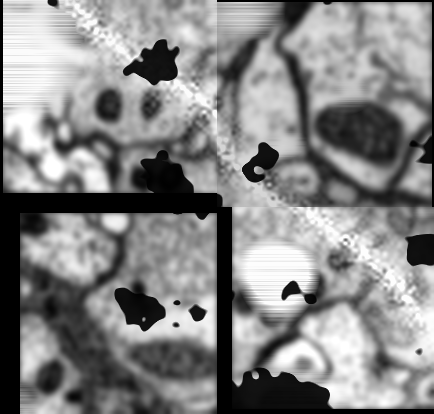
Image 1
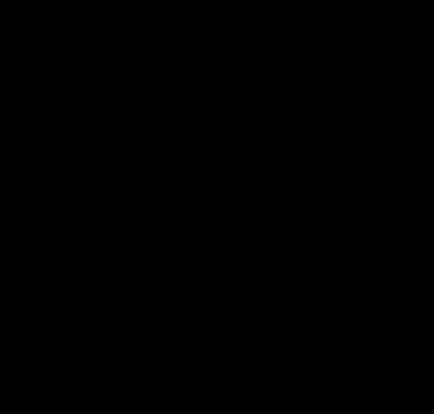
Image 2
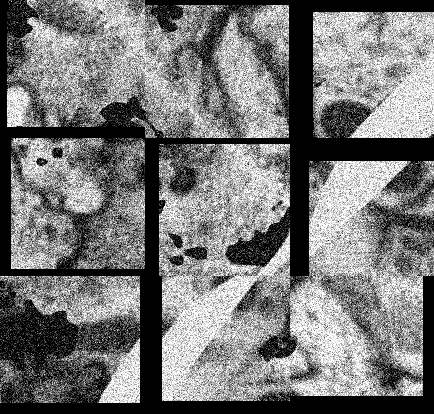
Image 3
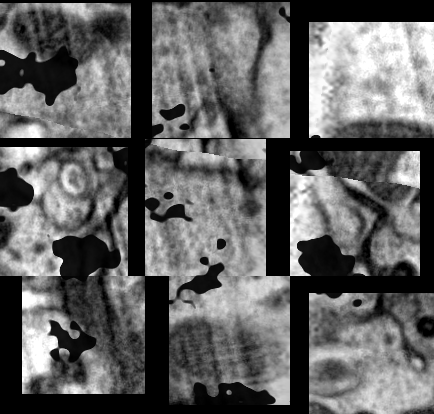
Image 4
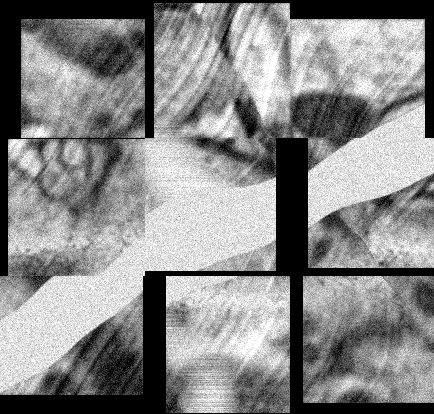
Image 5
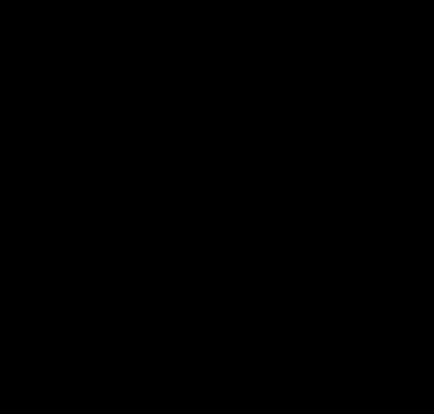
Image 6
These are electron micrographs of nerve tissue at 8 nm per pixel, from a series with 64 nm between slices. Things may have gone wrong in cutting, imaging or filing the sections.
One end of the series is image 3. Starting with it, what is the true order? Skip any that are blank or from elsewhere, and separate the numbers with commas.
3, 1, 5, 4

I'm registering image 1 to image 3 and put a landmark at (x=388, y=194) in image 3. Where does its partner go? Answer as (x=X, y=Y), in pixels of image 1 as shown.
(x=360, y=160)

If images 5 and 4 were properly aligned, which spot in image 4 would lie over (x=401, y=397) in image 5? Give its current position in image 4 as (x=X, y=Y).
(x=363, y=366)

